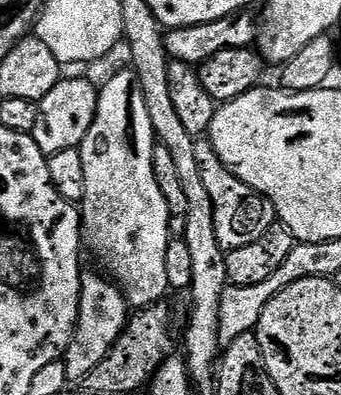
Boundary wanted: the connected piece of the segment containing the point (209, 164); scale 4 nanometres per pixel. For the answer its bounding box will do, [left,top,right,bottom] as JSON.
[197,144,276,250]

